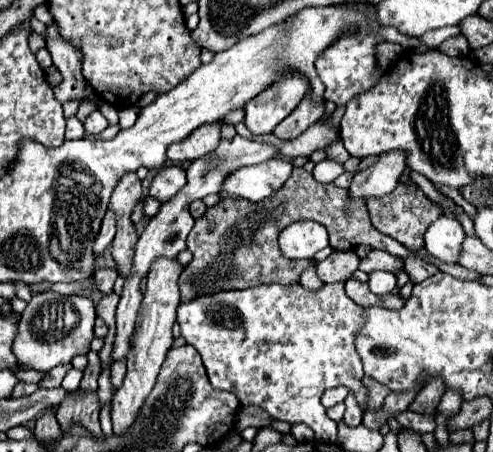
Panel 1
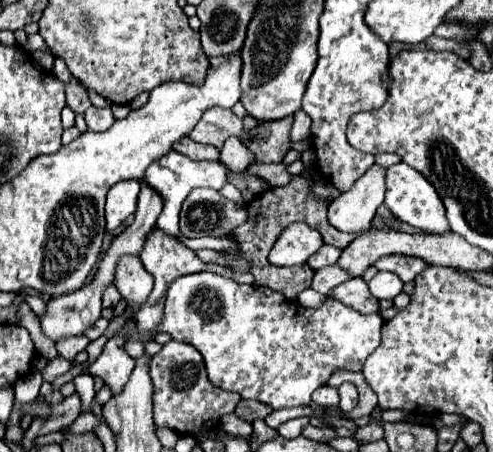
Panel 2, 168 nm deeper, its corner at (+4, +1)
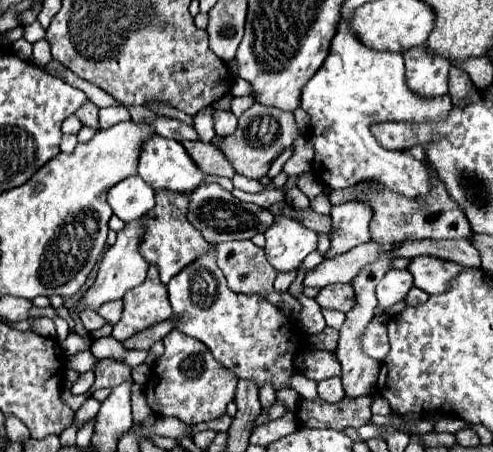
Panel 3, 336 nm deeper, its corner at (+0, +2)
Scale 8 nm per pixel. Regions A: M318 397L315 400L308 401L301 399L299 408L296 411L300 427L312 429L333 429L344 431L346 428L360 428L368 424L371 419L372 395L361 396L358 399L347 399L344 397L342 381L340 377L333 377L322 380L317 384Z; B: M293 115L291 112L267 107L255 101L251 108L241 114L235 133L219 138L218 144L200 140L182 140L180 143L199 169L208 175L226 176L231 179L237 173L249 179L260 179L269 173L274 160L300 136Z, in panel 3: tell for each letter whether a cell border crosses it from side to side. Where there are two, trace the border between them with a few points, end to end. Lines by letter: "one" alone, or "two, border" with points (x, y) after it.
A: two, border (317, 397), (330, 402), (335, 402), (344, 397)
B: two, border (218, 143), (219, 149), (235, 173)

